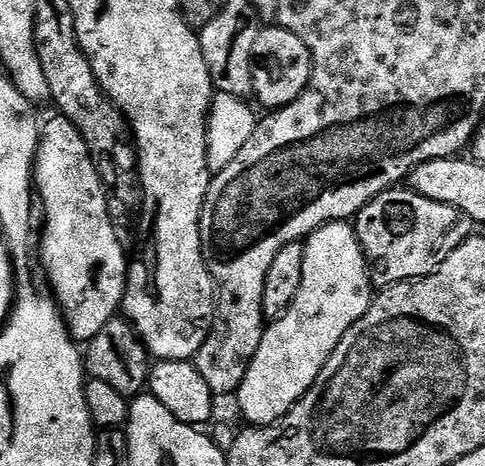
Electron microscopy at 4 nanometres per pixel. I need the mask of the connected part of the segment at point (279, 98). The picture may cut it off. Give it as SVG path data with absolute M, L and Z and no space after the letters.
M279 24L265 25L260 31L258 40L254 40L254 56L252 57L252 94L265 106L265 111L281 110L283 106L289 106L294 100L298 100L300 93L310 84L311 75L312 57L306 44L298 40L294 32L283 30Z

